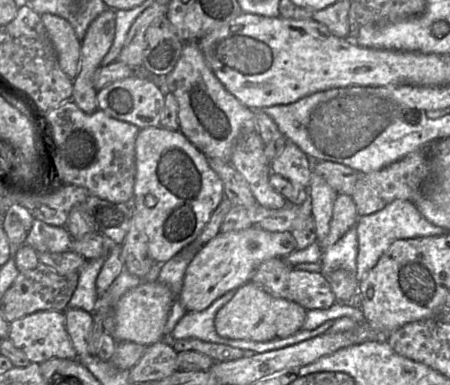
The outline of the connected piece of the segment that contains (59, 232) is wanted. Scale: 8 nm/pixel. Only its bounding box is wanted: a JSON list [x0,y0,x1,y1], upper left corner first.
[25,219,72,253]

